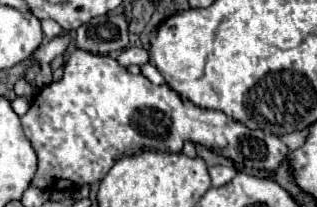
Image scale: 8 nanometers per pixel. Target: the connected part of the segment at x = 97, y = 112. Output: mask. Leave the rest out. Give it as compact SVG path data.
M81 49L71 53L61 81L53 81L35 95L29 111L21 117L21 123L25 137L31 141L39 159L31 187L41 189L51 189L53 185L53 189L65 191L71 187L93 185L105 177L105 173L109 171L109 163L115 163L115 159L121 155L133 155L139 151L181 153L187 141L213 149L229 161L243 163L245 169L269 171L275 169L283 161L283 157L287 157L287 147L275 135L251 131L221 111L201 109L189 101L181 101L181 97L173 89L165 85L153 85L143 75L127 73L127 69L111 57L91 55Z

